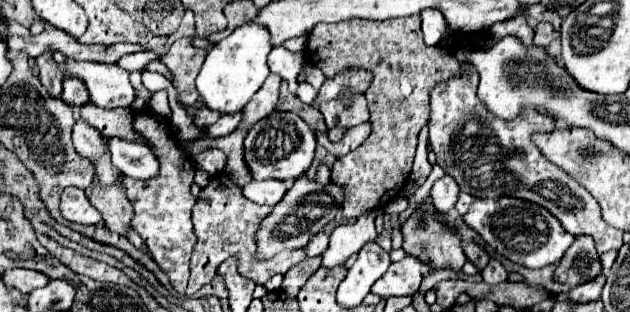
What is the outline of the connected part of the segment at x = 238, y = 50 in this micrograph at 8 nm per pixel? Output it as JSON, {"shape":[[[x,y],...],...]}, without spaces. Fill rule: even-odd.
{"shape":[[[246,20],[244,24],[236,26],[230,36],[214,44],[196,78],[196,88],[204,104],[222,114],[234,114],[242,110],[270,74],[268,54],[272,48],[274,46],[270,44],[270,32],[266,30],[266,26],[254,20]]]}

